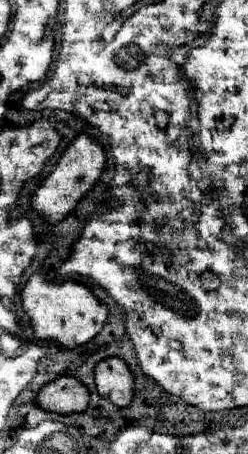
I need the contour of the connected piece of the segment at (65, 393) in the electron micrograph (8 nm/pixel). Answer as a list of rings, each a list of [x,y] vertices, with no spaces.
[[[59,376],[47,382],[39,394],[37,404],[45,412],[73,414],[87,410],[87,388],[73,376]]]

